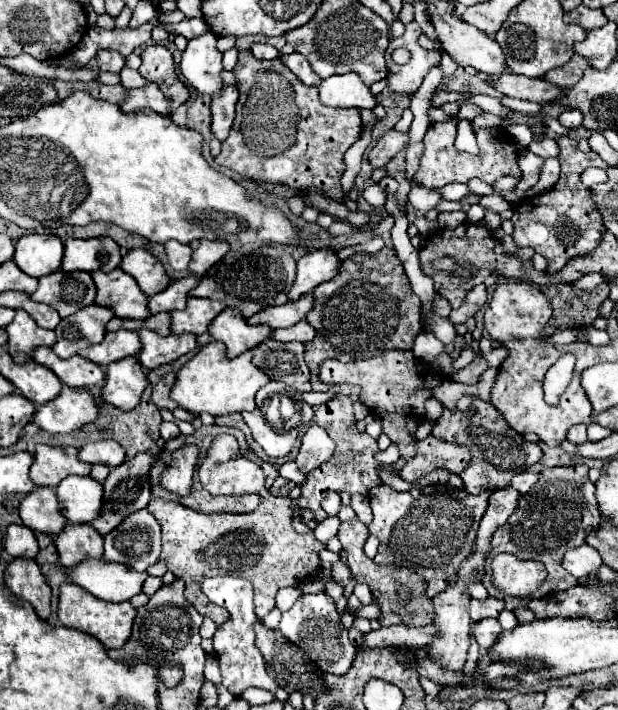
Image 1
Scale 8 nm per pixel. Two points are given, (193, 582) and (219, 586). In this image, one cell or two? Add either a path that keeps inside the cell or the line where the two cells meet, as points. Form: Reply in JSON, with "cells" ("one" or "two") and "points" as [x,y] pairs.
{"cells":"two","points":[[227,611],[227,609],[212,603],[204,595],[201,586],[205,578],[234,576],[251,581],[253,585],[253,602],[258,619]]}

